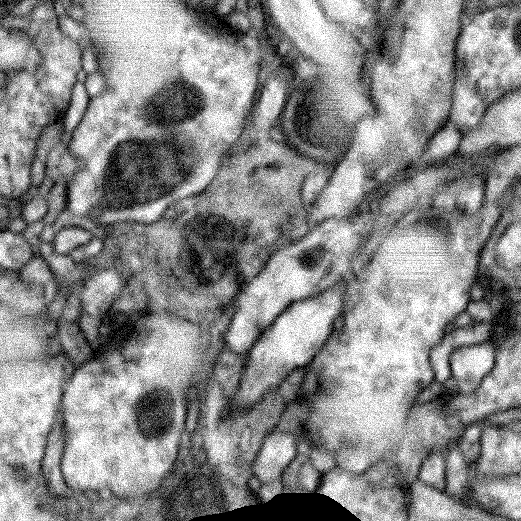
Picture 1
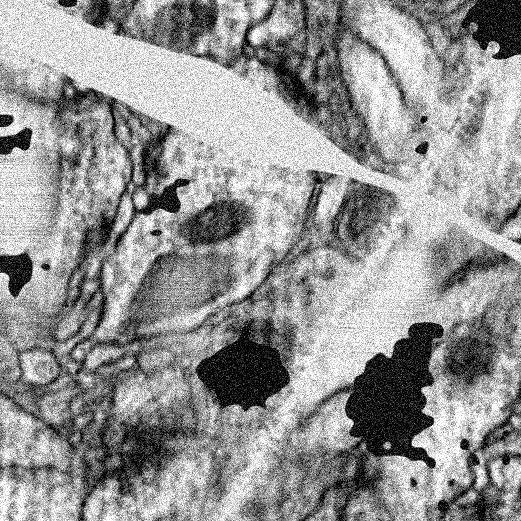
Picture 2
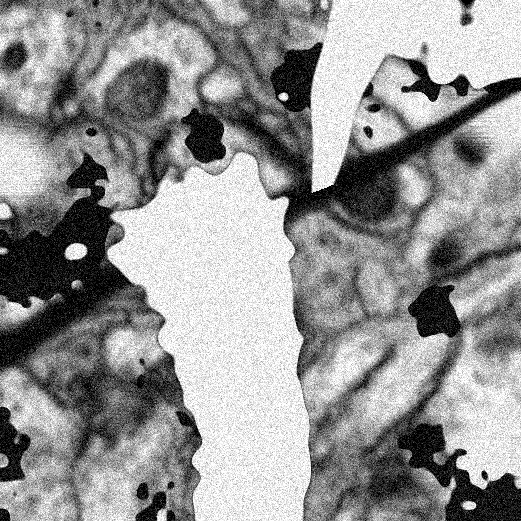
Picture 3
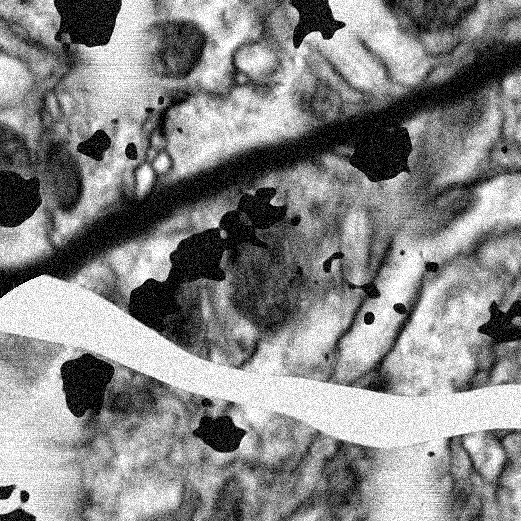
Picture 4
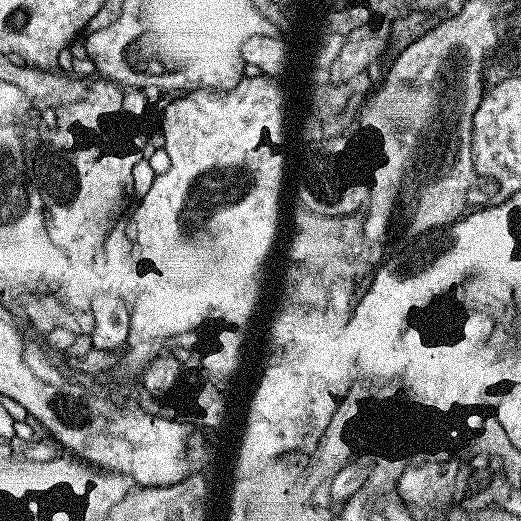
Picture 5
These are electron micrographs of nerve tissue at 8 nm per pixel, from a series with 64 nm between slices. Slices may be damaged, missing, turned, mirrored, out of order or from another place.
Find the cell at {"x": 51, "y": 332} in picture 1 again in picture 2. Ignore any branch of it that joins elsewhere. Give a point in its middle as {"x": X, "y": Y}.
{"x": 68, "y": 433}

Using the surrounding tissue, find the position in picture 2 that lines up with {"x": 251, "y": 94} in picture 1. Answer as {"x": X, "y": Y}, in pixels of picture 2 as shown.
{"x": 306, "y": 201}

